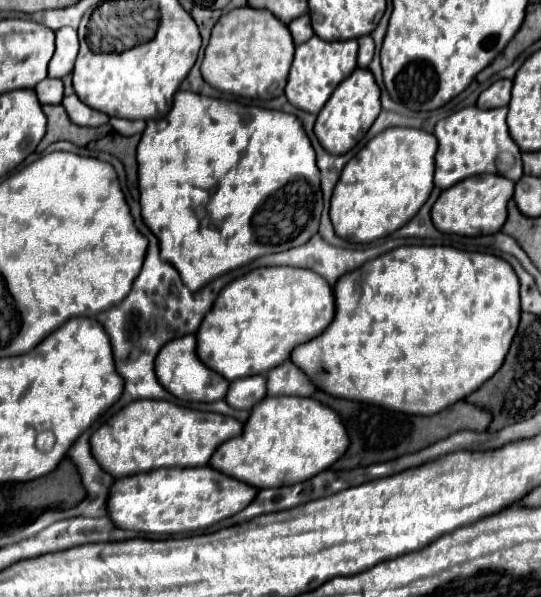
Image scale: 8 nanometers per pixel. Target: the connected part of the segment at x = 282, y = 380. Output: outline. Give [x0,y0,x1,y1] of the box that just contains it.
[266,361,316,397]

